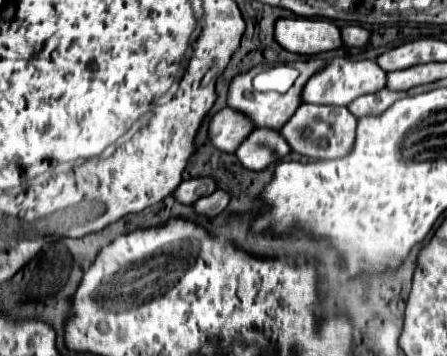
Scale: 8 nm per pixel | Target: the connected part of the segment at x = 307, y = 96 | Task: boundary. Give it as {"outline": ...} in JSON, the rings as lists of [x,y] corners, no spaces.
{"outline":[[[333,58],[323,70],[319,70],[305,86],[303,100],[311,104],[333,104],[333,106],[349,106],[355,98],[365,94],[375,94],[387,86],[387,72],[373,60],[351,62],[345,58]]]}

